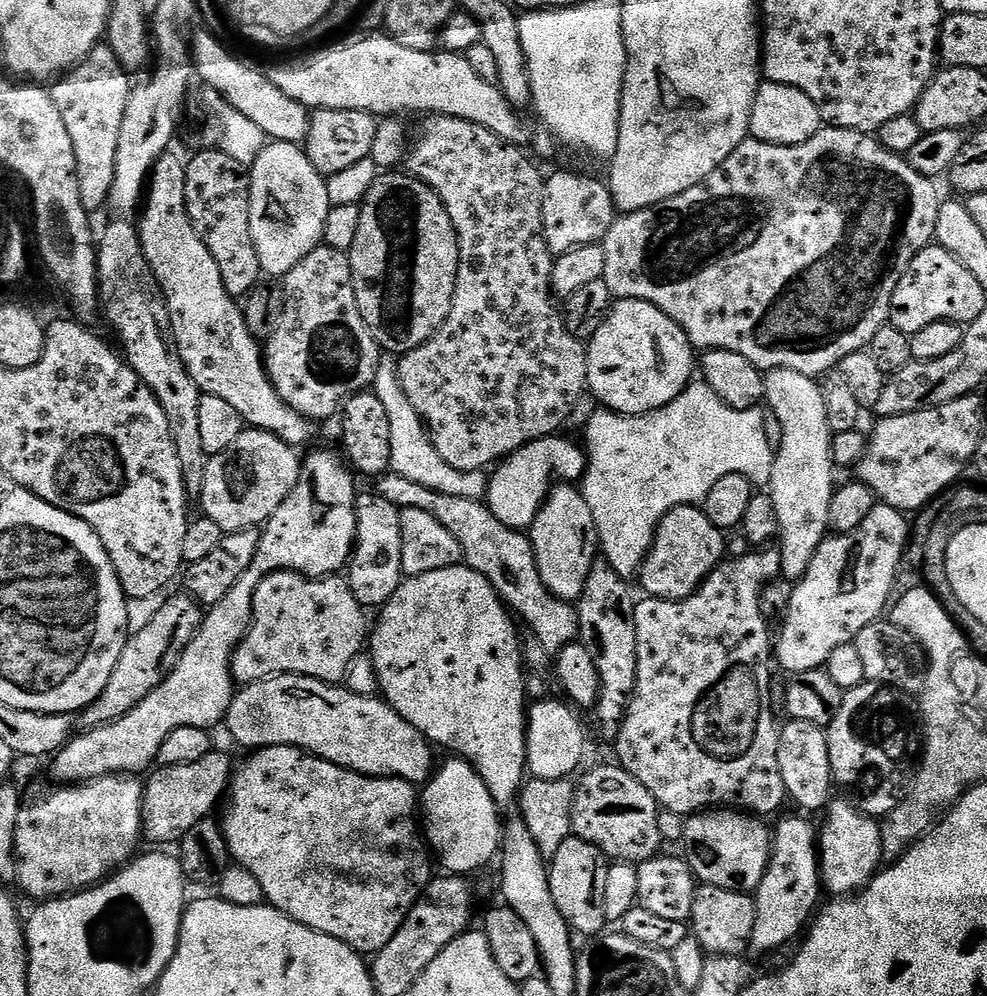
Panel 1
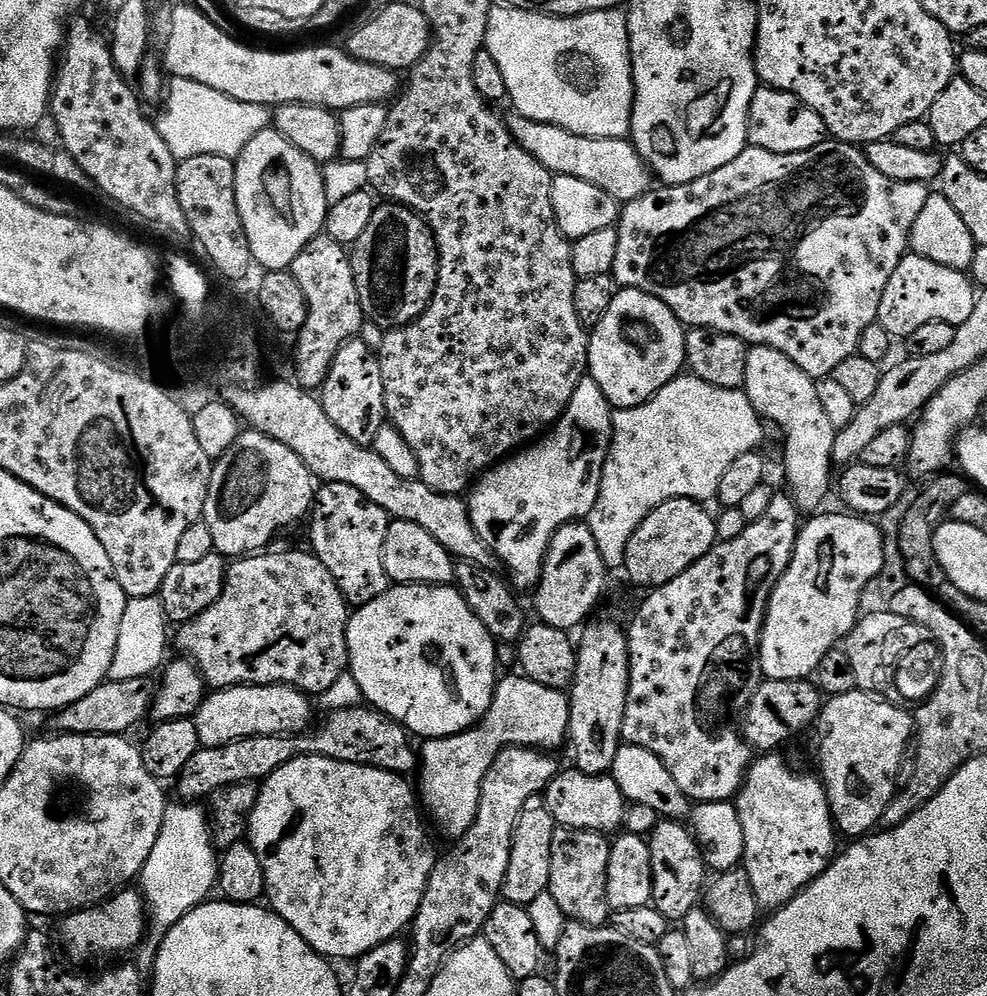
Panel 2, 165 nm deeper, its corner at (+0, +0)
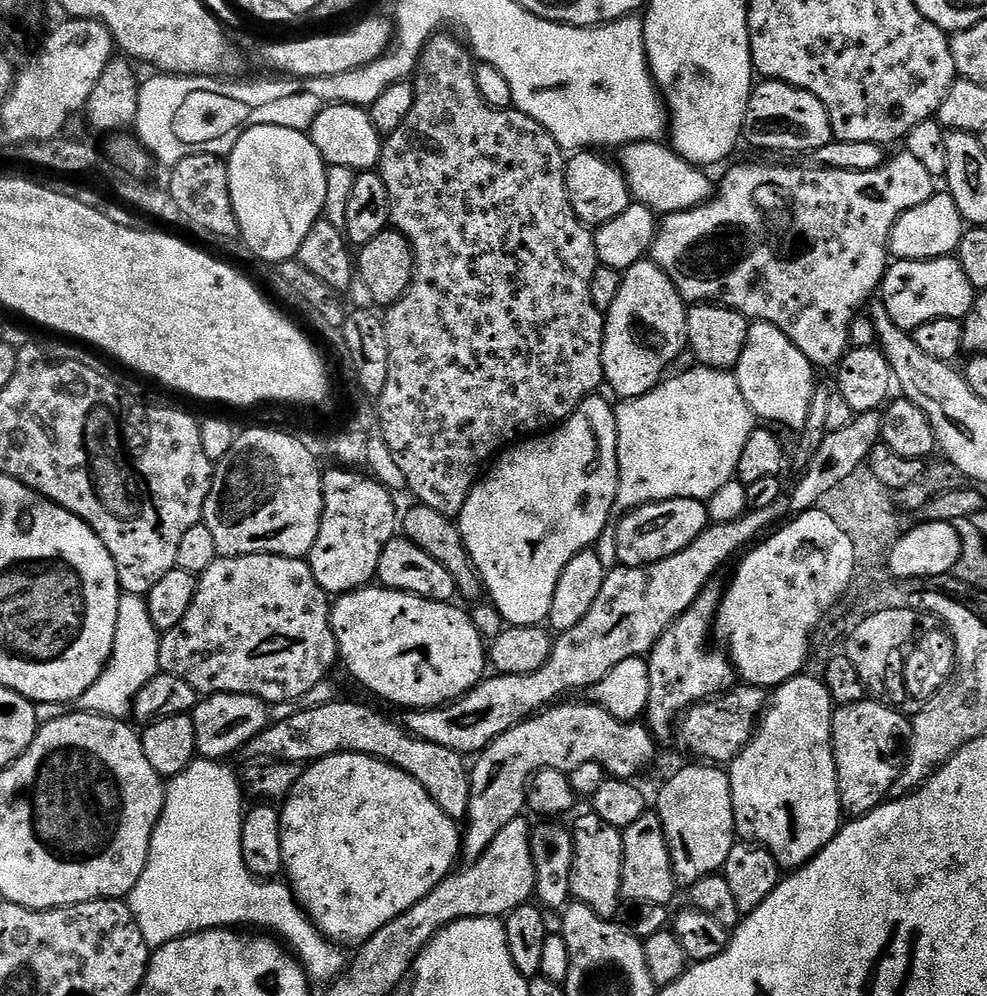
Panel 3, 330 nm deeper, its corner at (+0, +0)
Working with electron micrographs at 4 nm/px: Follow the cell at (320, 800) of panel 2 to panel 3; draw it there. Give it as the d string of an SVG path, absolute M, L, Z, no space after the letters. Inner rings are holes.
M339 752L336 756L327 756L305 767L300 774L300 781L292 787L292 793L283 801L280 813L280 845L282 846L282 858L284 859L283 875L296 897L297 904L304 909L312 925L320 931L324 937L337 946L352 944L359 946L365 944L371 936L378 934L382 926L386 926L394 918L398 918L412 908L414 902L418 902L426 896L438 884L445 879L449 872L453 871L456 855L462 852L462 832L457 821L451 820L430 794L410 774L390 766L386 762L376 760L373 756L363 756L353 752Z

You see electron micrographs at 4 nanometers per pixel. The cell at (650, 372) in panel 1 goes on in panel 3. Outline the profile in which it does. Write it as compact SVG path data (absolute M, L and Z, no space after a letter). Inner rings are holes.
M651 258L639 260L634 266L625 268L618 290L612 304L606 309L604 322L604 384L617 392L617 397L629 400L646 394L651 388L661 383L662 377L669 371L668 367L676 360L680 348L685 347L686 337L686 301L670 282L670 278Z

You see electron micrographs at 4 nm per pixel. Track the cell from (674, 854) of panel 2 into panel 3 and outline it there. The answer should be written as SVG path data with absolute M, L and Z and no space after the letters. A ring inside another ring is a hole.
M688 762L660 788L654 804L660 815L666 846L670 850L672 869L680 886L693 884L698 878L715 876L723 869L726 857L738 842L734 822L734 802L730 778L723 767L708 762Z

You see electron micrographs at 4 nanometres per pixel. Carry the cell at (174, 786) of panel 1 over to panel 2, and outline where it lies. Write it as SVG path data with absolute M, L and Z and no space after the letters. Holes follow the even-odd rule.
M361 706L347 708L337 712L329 712L323 717L320 725L315 725L316 732L305 730L299 734L275 736L262 734L261 736L247 736L238 742L230 742L224 748L206 748L201 746L186 762L180 771L179 799L184 802L204 802L214 794L214 790L222 790L222 786L230 786L230 782L262 782L278 766L286 766L299 756L325 756L338 762L347 764L365 764L371 768L381 768L387 772L417 771L418 748L414 746L414 737L403 724L392 720L377 708Z

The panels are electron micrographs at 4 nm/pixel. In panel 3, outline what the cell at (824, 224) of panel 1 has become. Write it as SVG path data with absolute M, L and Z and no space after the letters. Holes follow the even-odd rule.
M907 150L901 151L901 156L885 159L879 168L869 172L855 172L854 170L834 170L833 168L783 168L780 164L736 164L721 180L711 199L704 204L697 205L685 212L672 212L659 221L656 237L652 242L650 258L674 282L680 295L688 302L703 302L706 304L720 304L735 312L741 312L749 322L773 324L806 354L806 358L817 369L839 365L840 359L850 347L848 328L852 319L861 311L863 304L873 295L877 295L880 285L884 281L890 263L890 250L886 239L892 230L894 221L906 210L920 206L934 194L934 177L930 174L914 154Z

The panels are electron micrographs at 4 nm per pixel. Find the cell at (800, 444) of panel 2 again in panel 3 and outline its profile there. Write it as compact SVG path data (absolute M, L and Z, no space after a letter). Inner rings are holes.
M749 323L746 346L738 358L734 375L742 390L742 398L750 406L753 417L769 425L781 424L784 428L800 430L808 423L808 411L814 406L812 400L812 372L814 366L773 324ZM769 420L769 421L768 421Z

